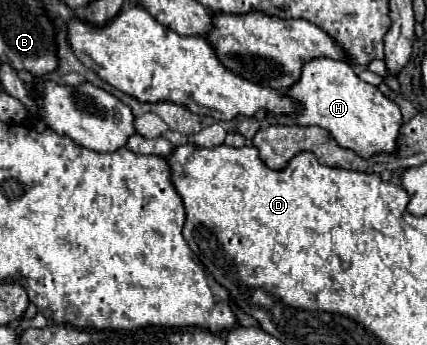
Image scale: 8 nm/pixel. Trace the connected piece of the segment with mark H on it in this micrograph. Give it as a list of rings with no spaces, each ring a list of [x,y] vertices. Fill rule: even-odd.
[[[314,57],[304,63],[300,79],[286,89],[286,95],[302,105],[302,113],[290,115],[296,125],[320,125],[330,131],[340,147],[348,147],[360,157],[368,159],[374,153],[394,153],[402,115],[396,103],[386,99],[378,87],[364,83],[348,61],[334,61],[328,57]]]

